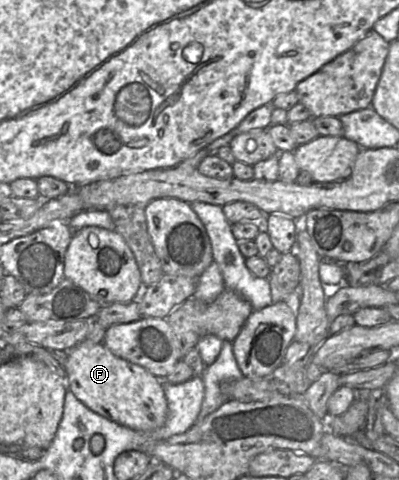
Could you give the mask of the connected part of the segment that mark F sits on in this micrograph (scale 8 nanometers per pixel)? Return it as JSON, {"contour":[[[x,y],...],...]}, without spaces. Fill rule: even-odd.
{"contour":[[[88,339],[67,351],[68,390],[89,409],[122,426],[149,431],[164,425],[168,407],[163,380],[145,368],[114,355],[103,343]]]}

